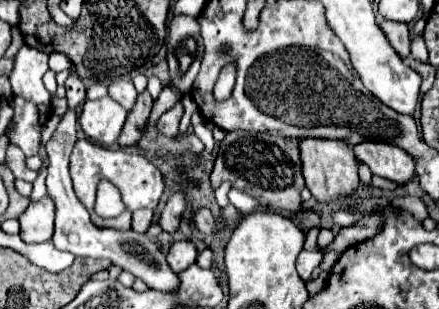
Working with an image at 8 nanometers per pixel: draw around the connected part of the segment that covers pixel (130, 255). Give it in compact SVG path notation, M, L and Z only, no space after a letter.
M67 110L61 116L57 130L53 132L51 140L47 142L47 156L49 156L49 174L47 174L47 194L53 198L57 206L55 218L55 234L53 244L59 250L71 252L73 256L87 256L87 258L107 258L121 270L131 272L135 278L141 278L149 288L161 292L175 292L179 288L179 276L169 268L165 260L165 252L161 250L159 240L149 238L147 234L139 234L135 230L113 230L113 228L97 228L85 210L85 206L77 200L71 176L69 176L69 156L77 142L77 112Z

